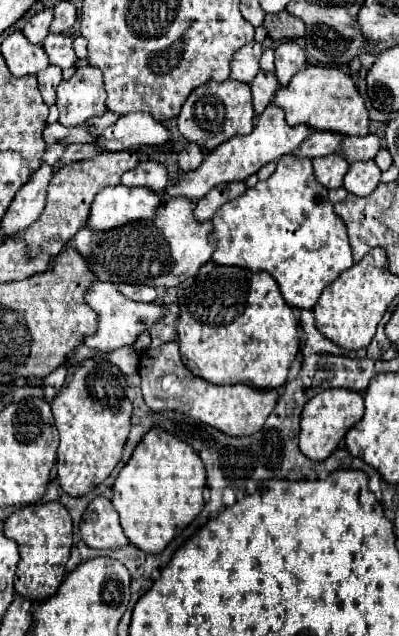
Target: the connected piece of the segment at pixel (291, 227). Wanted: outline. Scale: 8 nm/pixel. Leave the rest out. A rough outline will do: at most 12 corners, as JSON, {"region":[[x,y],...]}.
{"region":[[291,154],[213,216],[213,264],[269,272],[301,310],[353,266]]}

